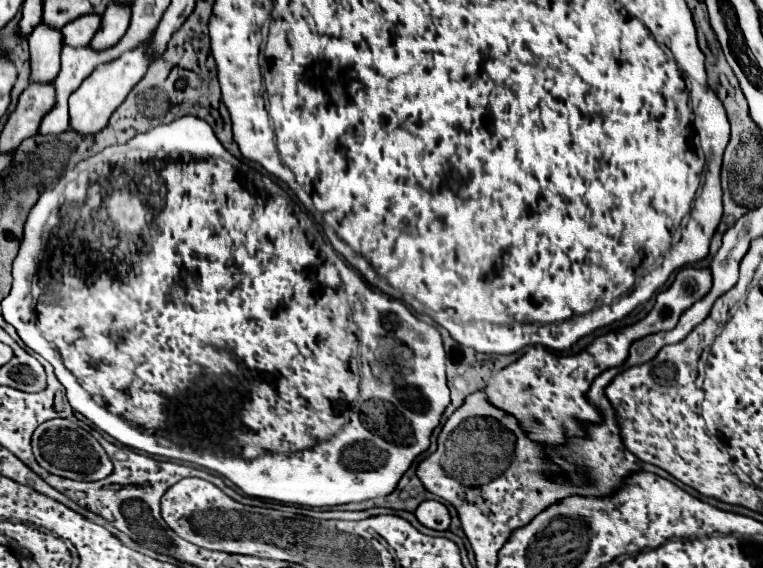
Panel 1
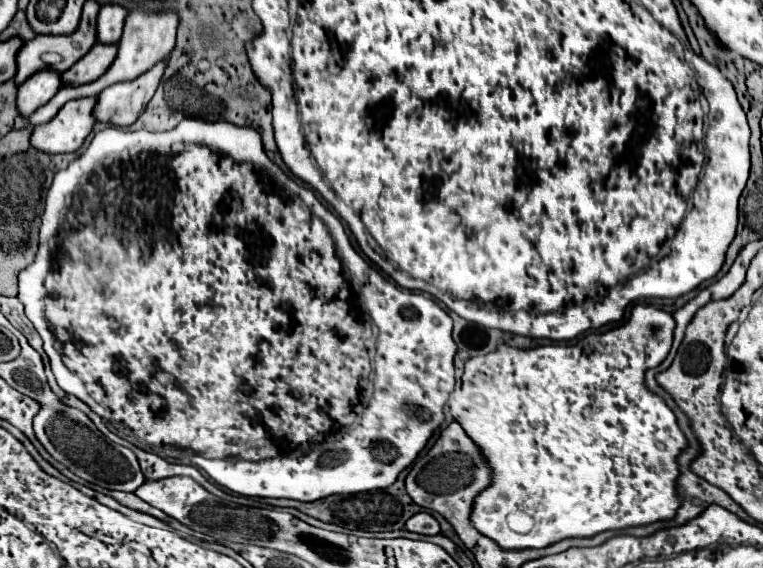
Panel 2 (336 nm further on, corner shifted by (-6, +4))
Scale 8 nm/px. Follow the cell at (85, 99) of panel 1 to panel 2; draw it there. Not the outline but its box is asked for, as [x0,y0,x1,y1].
[32,98,96,154]

